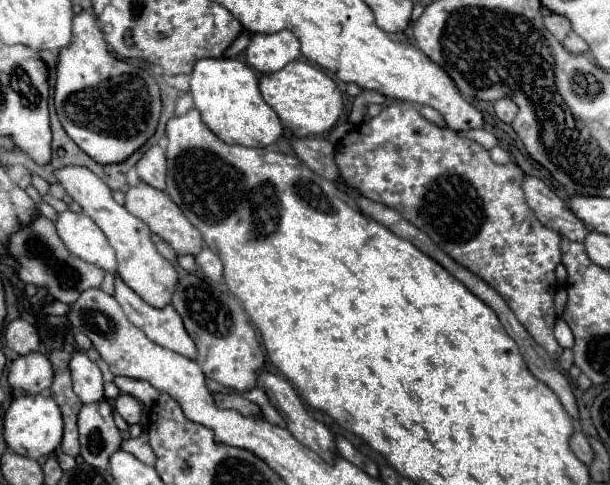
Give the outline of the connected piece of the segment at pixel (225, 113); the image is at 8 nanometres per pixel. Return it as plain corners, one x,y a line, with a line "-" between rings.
238,59
196,61
192,71
192,97
208,129
228,145
270,147
284,133
276,111
272,111
260,95
256,73

